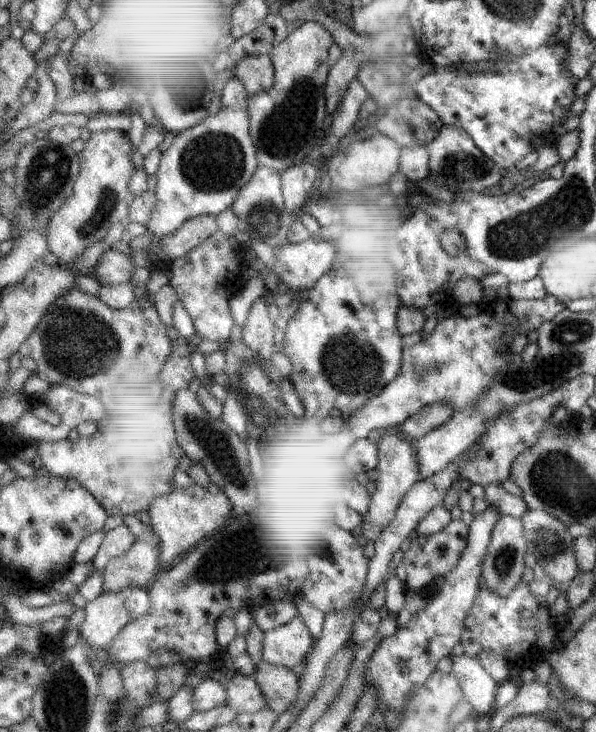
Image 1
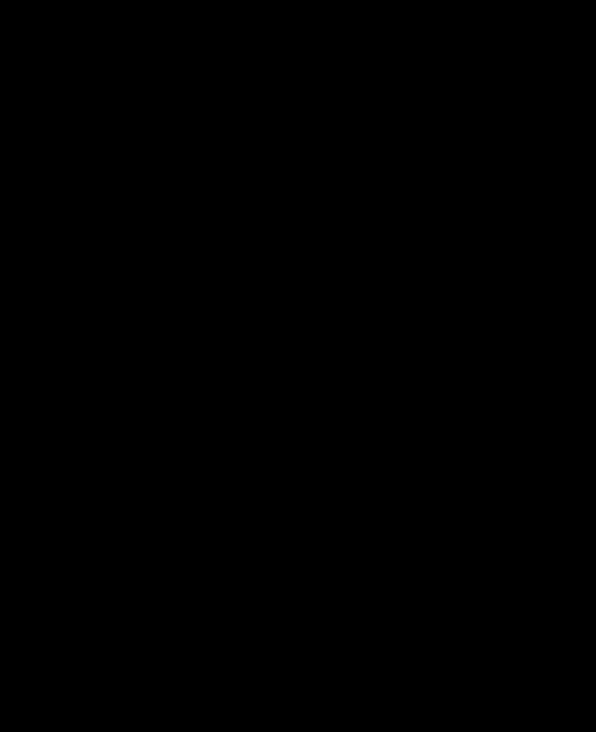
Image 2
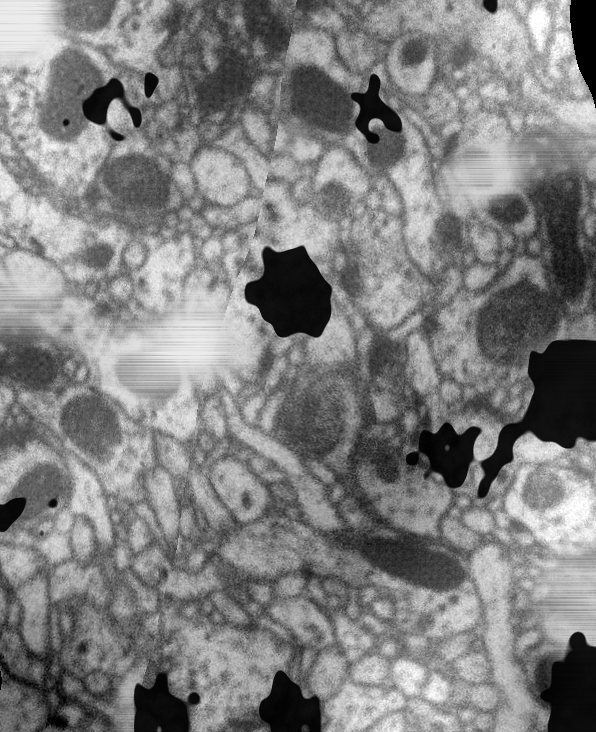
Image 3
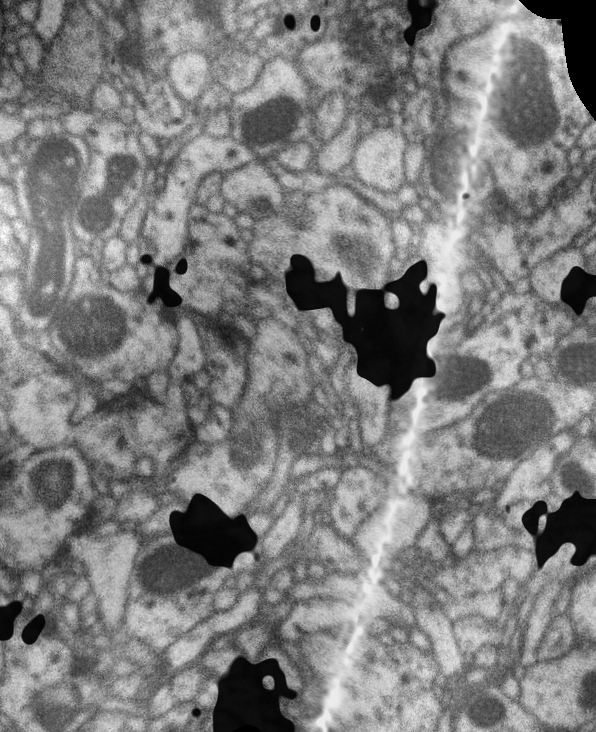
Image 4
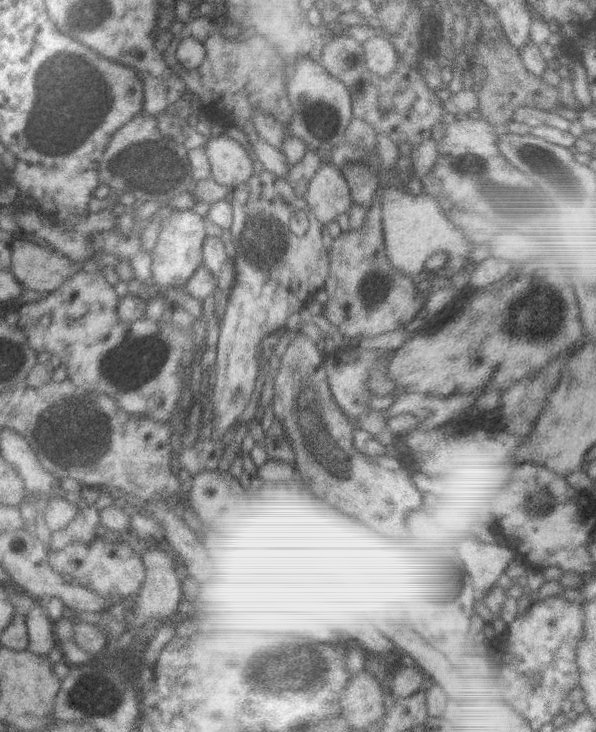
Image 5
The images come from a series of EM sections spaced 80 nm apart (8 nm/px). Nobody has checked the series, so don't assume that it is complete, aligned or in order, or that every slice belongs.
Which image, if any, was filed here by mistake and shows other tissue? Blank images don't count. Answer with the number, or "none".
none

